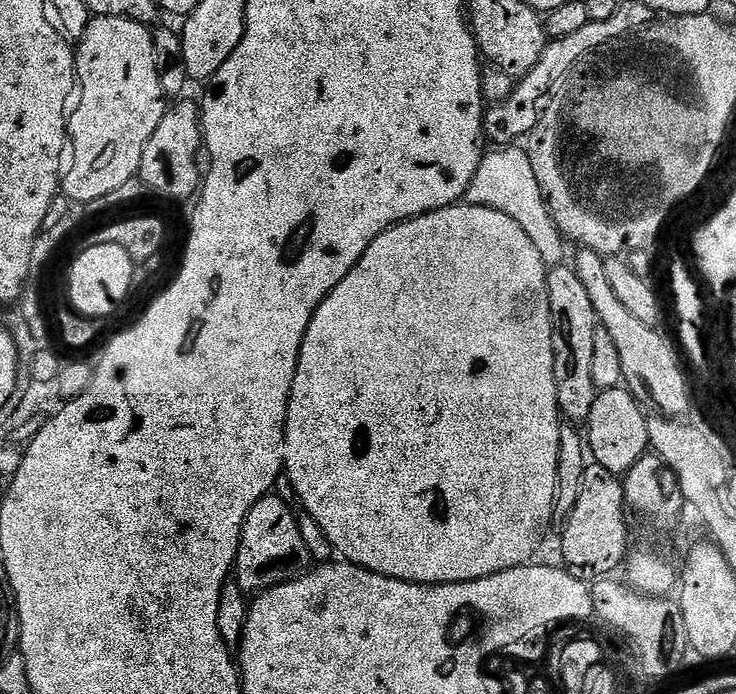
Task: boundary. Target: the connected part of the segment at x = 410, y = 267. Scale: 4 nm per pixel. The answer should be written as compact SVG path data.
M467 202L451 204L442 210L427 212L416 216L413 220L404 220L401 224L395 224L388 228L358 258L354 270L334 286L334 290L324 299L322 306L314 314L310 326L306 330L306 338L302 342L302 350L298 358L298 370L294 374L294 386L290 390L288 399L288 413L286 414L286 480L292 483L296 496L300 499L300 508L326 530L326 538L330 538L333 549L340 552L345 561L356 564L371 572L377 572L383 576L389 576L395 580L405 580L411 584L457 584L458 582L470 582L478 578L493 576L499 572L505 572L511 568L520 568L533 559L532 556L540 548L548 527L552 524L552 516L556 512L556 479L558 478L558 446L560 445L560 425L562 413L558 406L558 394L554 382L554 342L552 341L552 315L550 314L550 298L548 297L548 269L549 265L542 262L542 254L538 254L538 246L530 242L526 230L514 222L506 214L498 210L490 210L486 206L474 206Z

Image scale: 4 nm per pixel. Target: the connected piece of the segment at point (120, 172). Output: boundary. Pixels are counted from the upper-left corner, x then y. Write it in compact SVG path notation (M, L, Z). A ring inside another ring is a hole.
M92 16L86 26L86 34L78 42L75 49L78 99L68 116L71 156L72 150L74 154L70 170L68 172L67 169L62 178L63 195L73 203L100 199L139 175L146 142L154 138L158 122L162 122L170 107L169 97L162 90L162 82L158 82L158 62L152 33L149 25L125 16Z

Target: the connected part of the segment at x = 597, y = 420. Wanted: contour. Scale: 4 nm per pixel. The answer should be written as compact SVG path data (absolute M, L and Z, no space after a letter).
M627 387L597 391L594 410L590 410L586 421L586 444L590 449L591 459L614 475L623 477L630 470L630 466L638 462L638 458L649 455L649 417L644 416L644 412L645 409L632 397Z

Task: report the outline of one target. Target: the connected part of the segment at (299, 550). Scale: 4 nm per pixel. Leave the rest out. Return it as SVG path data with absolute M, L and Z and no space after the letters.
M269 494L262 497L246 514L246 522L242 526L242 538L240 539L240 549L236 555L234 565L234 584L244 592L259 594L265 592L268 588L273 588L279 584L285 584L288 580L295 580L296 577L304 575L309 571L313 563L311 554L306 550L306 542L302 542L302 530L298 530L296 521L297 513L292 512L292 508L277 494Z

